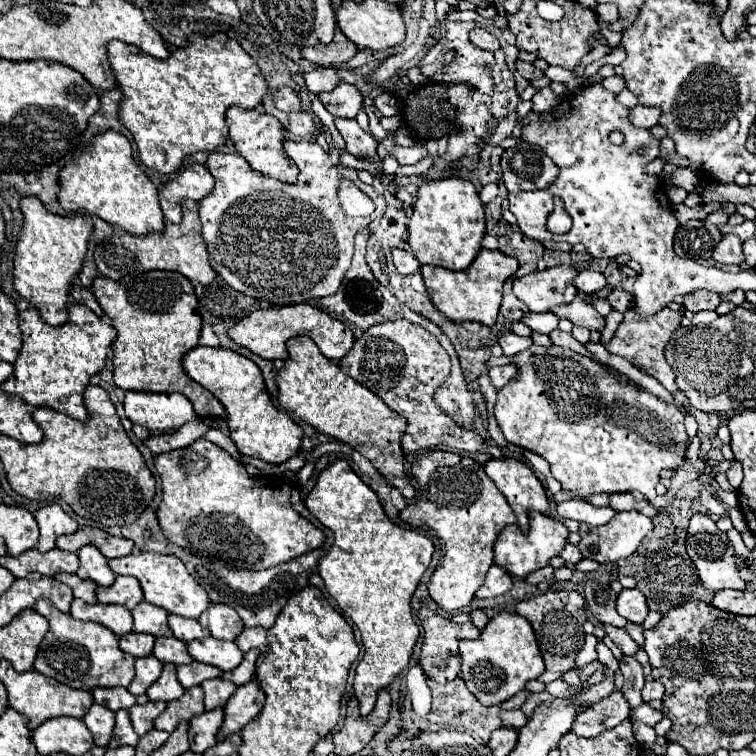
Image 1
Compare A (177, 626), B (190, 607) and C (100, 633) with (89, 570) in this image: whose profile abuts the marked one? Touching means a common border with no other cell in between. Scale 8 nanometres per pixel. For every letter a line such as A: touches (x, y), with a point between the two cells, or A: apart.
A: apart
B: touches (110, 568)
C: apart

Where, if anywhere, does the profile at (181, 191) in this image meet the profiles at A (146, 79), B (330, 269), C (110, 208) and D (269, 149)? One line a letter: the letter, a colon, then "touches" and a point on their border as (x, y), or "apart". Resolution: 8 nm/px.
A: touches (179, 169)
B: touches (213, 183)
C: touches (160, 206)
D: apart

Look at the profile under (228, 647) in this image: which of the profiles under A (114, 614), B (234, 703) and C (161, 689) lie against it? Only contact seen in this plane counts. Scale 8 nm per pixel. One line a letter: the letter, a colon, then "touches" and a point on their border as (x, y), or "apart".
A: apart
B: apart
C: apart

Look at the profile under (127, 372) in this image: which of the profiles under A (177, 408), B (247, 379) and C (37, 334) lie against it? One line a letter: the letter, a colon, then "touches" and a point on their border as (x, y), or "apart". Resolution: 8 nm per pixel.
A: touches (168, 392)
B: touches (201, 384)
C: touches (113, 339)

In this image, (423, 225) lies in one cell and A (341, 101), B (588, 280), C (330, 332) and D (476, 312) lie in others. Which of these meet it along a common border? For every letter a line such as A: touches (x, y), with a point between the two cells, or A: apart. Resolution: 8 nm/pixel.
A: apart
B: apart
C: apart
D: touches (453, 269)

